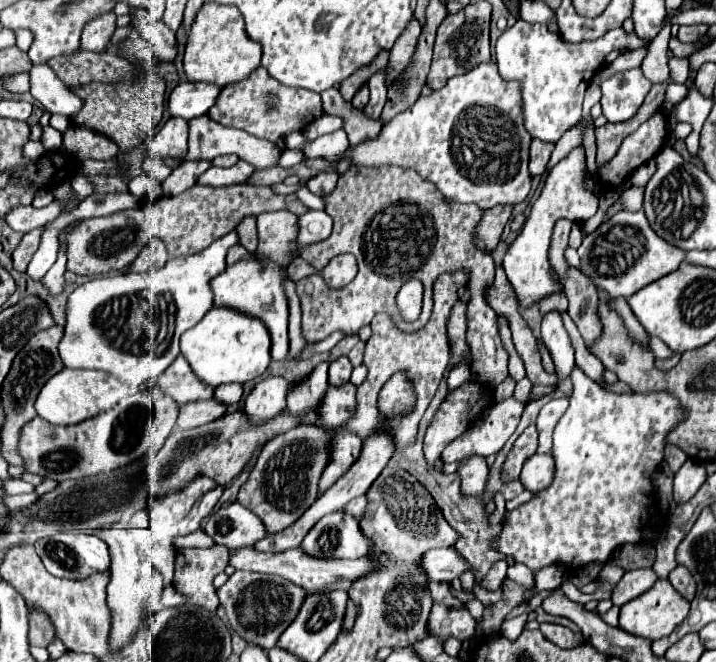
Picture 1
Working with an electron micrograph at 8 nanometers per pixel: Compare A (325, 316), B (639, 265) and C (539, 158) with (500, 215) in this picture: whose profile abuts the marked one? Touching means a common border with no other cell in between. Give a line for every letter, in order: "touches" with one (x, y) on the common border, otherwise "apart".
A: touches (472, 237)
B: apart
C: apart

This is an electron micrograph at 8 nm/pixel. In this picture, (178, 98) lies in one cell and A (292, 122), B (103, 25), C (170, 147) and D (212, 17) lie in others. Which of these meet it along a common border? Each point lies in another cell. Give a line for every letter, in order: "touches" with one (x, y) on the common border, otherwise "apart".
A: touches (216, 101)
B: apart
C: touches (180, 116)
D: touches (206, 82)

